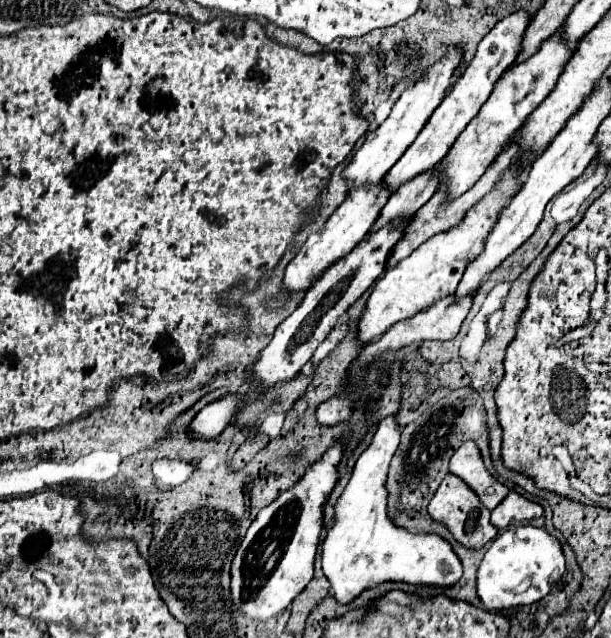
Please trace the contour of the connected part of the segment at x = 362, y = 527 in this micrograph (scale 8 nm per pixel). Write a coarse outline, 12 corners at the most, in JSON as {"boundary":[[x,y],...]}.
{"boundary":[[395,416],[379,422],[335,504],[323,574],[341,604],[385,580],[453,586],[439,534],[387,516]]}

